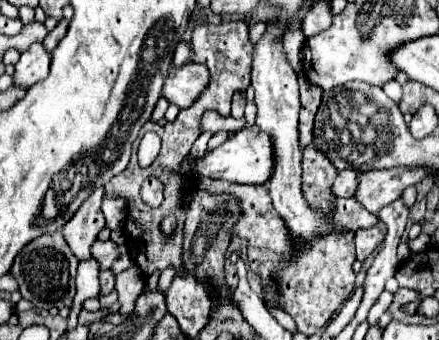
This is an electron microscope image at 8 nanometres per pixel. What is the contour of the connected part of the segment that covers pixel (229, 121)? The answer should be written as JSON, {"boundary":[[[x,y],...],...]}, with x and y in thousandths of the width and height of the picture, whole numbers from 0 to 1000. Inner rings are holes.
{"boundary":[[[469,324],[460,353],[456,353],[456,382],[460,388],[497,388],[497,382],[551,382],[556,376],[556,347],[551,353],[533,353],[528,341],[501,341],[492,324]]]}

